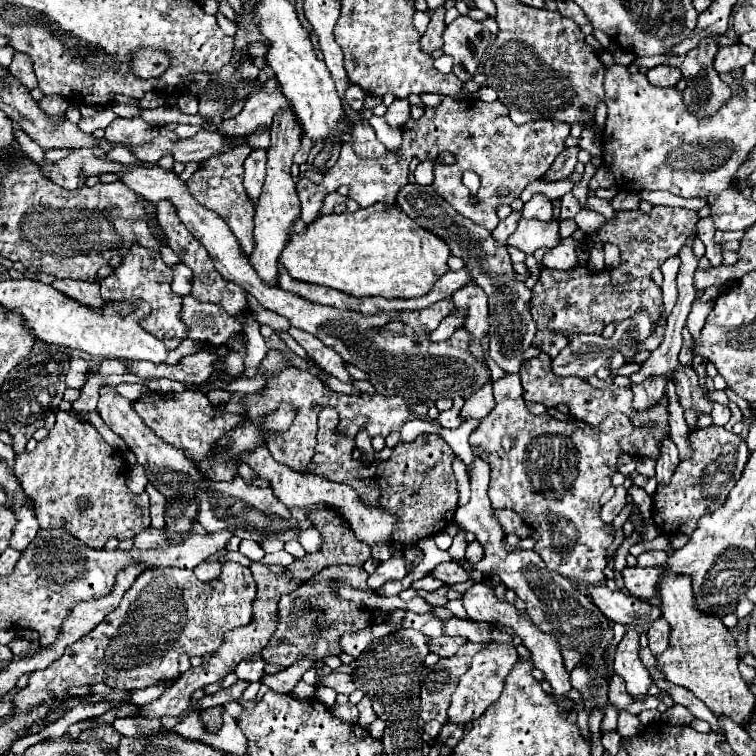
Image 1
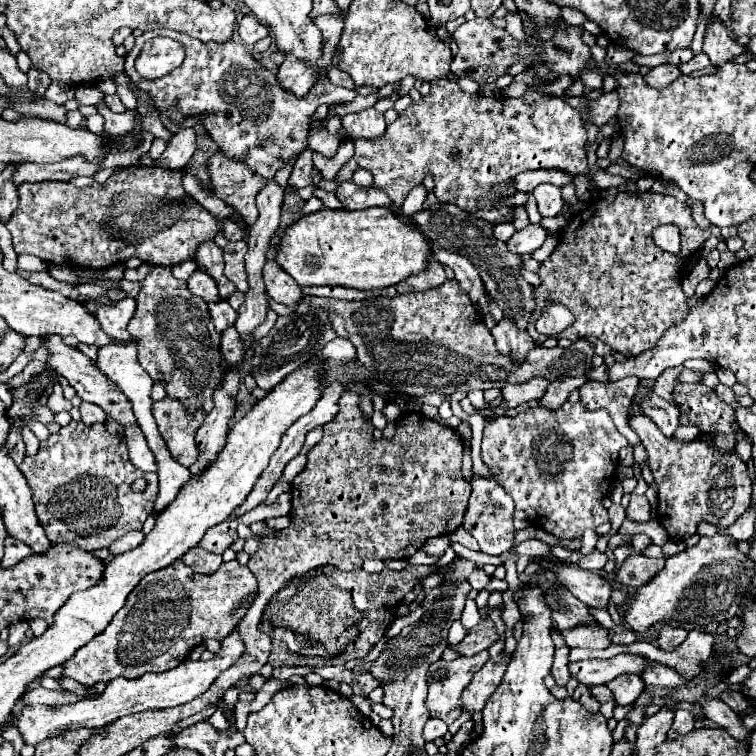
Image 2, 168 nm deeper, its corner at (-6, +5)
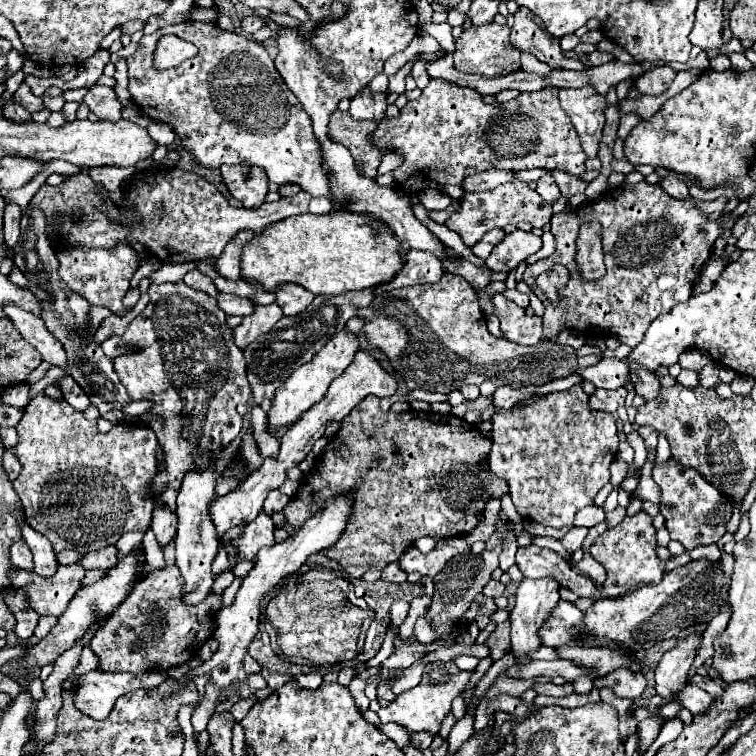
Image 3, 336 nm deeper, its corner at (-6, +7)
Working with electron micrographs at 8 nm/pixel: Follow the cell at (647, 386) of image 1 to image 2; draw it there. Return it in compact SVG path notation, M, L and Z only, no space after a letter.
M649 388L637 390L633 402L635 416L629 426L637 432L649 456L649 468L653 472L659 496L659 522L671 540L685 540L697 534L697 526L701 522L709 522L717 528L731 526L751 504L751 480L747 476L747 466L741 462L737 452L731 456L719 456L719 460L715 460L711 440L695 438L693 442L677 442L667 438L653 420L639 412L639 404L647 392Z

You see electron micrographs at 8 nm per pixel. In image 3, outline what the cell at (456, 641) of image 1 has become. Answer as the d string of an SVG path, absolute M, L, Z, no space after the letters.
M503 622L503 624L497 624L495 630L491 632L491 636L487 638L485 646L489 648L489 656L493 660L499 660L503 658L509 648L511 648L511 638L509 638L509 622Z

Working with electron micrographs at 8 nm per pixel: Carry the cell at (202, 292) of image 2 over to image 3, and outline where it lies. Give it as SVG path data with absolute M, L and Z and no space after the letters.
M219 292L215 296L217 300L217 306L225 312L225 314L235 314L235 316L247 316L255 310L255 306L251 302L247 302L247 298L241 298L241 296L235 296L235 294L225 294L225 292Z

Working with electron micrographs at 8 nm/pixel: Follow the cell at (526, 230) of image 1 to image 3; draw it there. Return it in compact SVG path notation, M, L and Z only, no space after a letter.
M515 230L507 234L491 252L491 256L485 260L487 268L509 272L517 268L521 260L527 260L531 254L535 254L541 248L541 238L533 232Z

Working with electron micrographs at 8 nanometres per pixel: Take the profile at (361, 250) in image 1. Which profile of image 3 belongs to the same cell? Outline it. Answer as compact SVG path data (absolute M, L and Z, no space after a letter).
M343 210L325 216L307 212L279 220L243 248L241 274L251 282L259 282L267 292L285 282L295 282L313 294L333 296L385 284L399 274L405 256L391 228L383 226L383 234L375 234L375 226L383 226L379 218L371 218L367 212Z

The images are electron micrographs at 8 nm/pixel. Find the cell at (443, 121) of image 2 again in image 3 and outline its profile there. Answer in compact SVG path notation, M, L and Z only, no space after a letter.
M433 78L427 88L423 88L421 98L407 102L397 118L383 118L377 130L371 132L371 146L375 146L383 156L389 152L403 156L403 164L391 172L395 186L403 192L423 192L431 188L443 190L449 184L461 186L467 176L491 168L515 172L527 168L547 168L581 176L585 172L587 158L581 150L575 126L559 106L559 88L549 86L535 92L521 92L505 104L485 104L477 90L455 86L453 82L443 82L441 78Z

